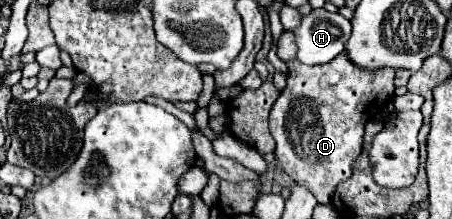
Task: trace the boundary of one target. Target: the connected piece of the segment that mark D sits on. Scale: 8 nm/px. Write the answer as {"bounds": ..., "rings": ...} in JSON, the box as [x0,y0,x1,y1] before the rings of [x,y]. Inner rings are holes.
{"bounds":[269,31,395,203],"rings":[[[285,31],[279,39],[277,55],[289,67],[287,87],[271,109],[269,129],[277,141],[275,155],[283,171],[291,179],[305,183],[319,203],[329,203],[337,185],[351,175],[351,165],[361,153],[365,123],[377,117],[381,105],[393,97],[395,71],[389,67],[363,71],[343,53],[327,65],[309,67],[297,61],[295,53],[293,33]]]}

